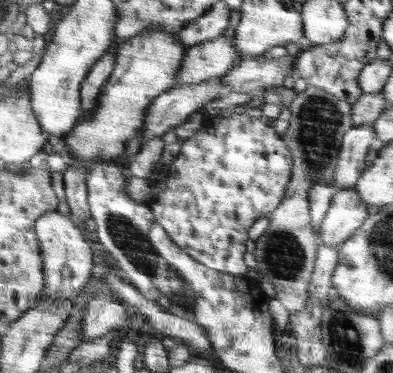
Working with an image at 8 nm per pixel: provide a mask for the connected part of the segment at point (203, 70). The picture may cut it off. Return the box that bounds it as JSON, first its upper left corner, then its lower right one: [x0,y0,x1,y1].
[173,35,244,88]

